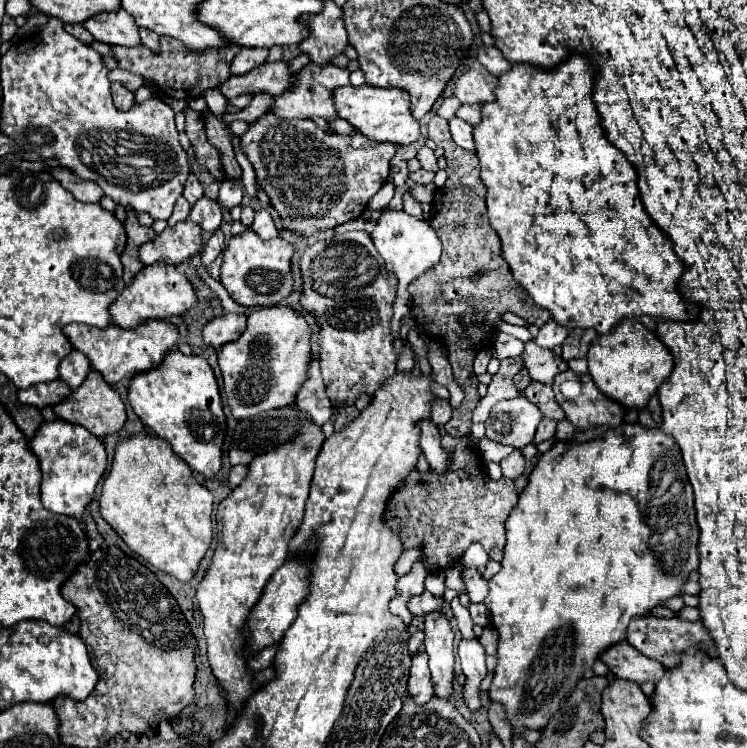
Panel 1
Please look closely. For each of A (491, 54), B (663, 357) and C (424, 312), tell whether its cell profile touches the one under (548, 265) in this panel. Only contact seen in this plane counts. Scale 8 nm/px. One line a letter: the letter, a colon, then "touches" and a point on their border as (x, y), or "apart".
A: touches (504, 71)
B: touches (618, 323)
C: touches (490, 222)

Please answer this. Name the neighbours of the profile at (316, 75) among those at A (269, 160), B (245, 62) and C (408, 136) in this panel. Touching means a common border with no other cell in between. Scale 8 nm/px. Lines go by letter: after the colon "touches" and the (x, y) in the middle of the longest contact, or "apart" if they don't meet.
A: touches (286, 118)
B: apart
C: touches (331, 97)

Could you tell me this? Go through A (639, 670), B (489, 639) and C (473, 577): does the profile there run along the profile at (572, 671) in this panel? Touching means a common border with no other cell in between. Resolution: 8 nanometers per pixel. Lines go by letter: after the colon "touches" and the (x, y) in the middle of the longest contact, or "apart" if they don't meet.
A: touches (610, 645)
B: touches (498, 637)
C: touches (487, 591)

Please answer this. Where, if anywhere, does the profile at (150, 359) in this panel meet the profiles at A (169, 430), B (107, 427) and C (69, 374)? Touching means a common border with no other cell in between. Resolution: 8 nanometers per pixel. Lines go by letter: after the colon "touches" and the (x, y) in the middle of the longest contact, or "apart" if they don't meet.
A: touches (155, 365)
B: touches (101, 376)
C: touches (84, 355)

